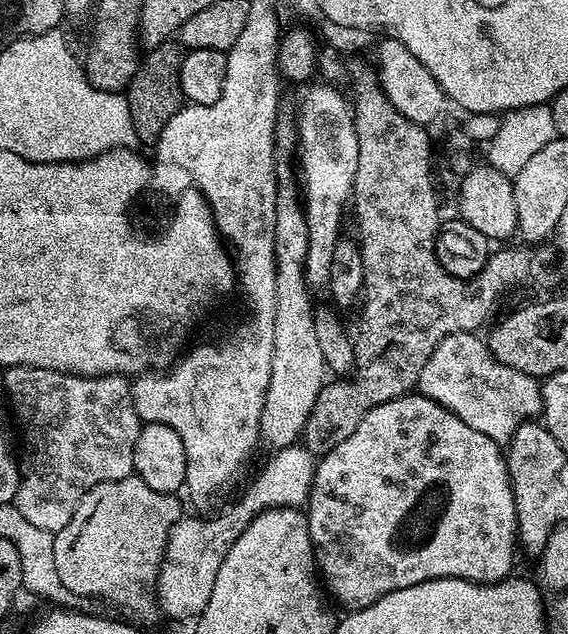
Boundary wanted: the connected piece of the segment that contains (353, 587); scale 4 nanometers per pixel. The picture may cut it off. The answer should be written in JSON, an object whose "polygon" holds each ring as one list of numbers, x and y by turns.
{"polygon":[[418,392,402,394,400,398,382,402,369,412,365,412,365,420,357,424,357,432,353,432,353,436,349,436,346,440,341,440,337,448,333,448,328,454,318,459,311,485,311,495,305,503,305,513,322,585,329,591,330,597,336,603,339,601,341,605,347,606,348,611,360,610,381,600,389,592,397,592,401,588,409,588,413,584,421,584,434,578,464,578,470,582,501,582,504,578,512,577,514,571,511,569,515,566,519,525,515,515,515,497,511,491,507,459,500,443,485,436,485,432,477,432,477,428,469,428,465,420,461,420,441,404,429,400]]}

